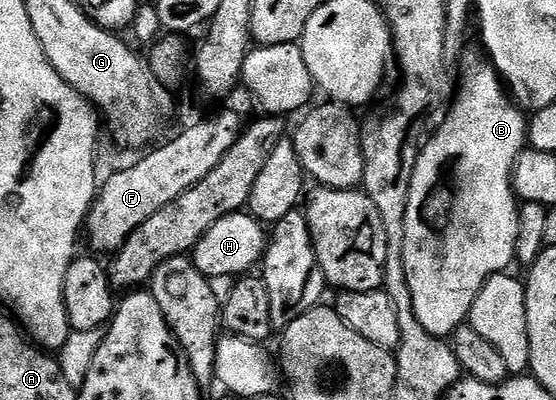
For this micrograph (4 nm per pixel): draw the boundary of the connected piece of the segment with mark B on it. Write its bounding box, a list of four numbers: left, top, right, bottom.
[404,63,528,338]

